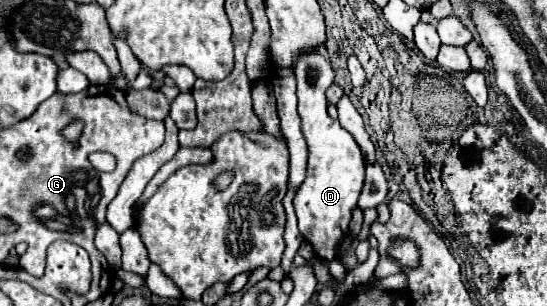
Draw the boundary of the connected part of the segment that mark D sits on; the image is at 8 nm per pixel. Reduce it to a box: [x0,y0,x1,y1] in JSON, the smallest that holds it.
[295,49,365,281]

